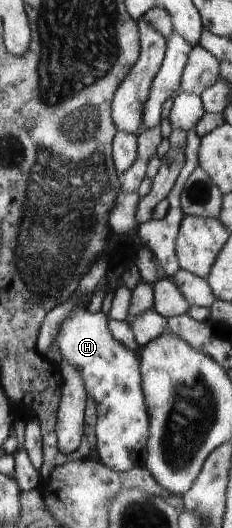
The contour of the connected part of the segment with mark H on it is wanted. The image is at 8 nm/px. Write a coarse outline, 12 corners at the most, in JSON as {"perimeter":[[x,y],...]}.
{"perimeter":[[86,304],[60,326],[62,360],[97,409],[99,462],[142,467],[140,362]]}

